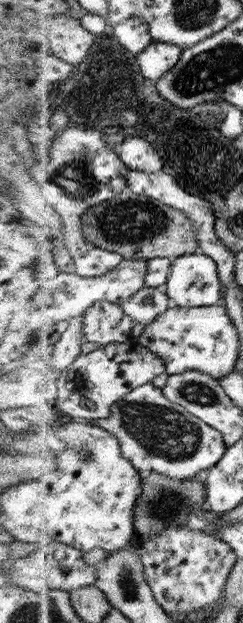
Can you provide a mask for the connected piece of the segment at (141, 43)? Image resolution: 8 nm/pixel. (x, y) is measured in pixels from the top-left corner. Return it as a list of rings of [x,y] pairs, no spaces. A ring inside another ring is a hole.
[[[140,17],[117,25],[114,34],[119,38],[119,42],[124,45],[131,53],[142,54],[153,45],[153,35],[149,24],[145,23]]]

